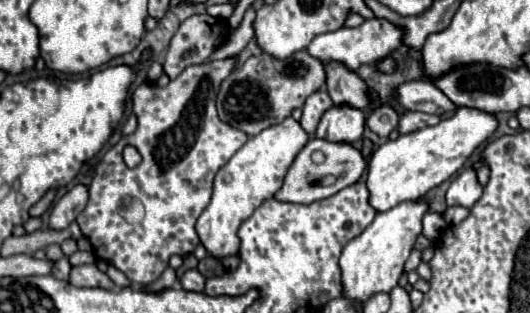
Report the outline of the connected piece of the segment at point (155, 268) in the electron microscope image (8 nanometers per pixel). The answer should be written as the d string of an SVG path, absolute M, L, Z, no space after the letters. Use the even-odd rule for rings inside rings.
M227 57L221 61L215 59L187 67L179 77L171 79L167 87L159 87L157 83L139 85L131 95L133 115L137 117L135 133L121 137L119 143L105 151L99 165L95 167L95 175L89 187L89 201L87 207L79 213L77 223L81 227L81 233L89 239L95 257L125 273L127 279L135 285L155 283L169 267L171 255L185 257L193 253L193 249L199 245L195 221L199 219L199 213L203 213L203 209L207 207L207 201L211 201L211 181L215 179L215 173L243 147L243 141L247 141L247 133L219 121L215 109L219 85L231 75L235 67L237 57ZM127 143L137 147L143 157L141 165L135 169L129 169L121 159L123 147ZM131 199L135 199L143 207L143 219L135 221L127 215L127 211L135 211L131 207Z

